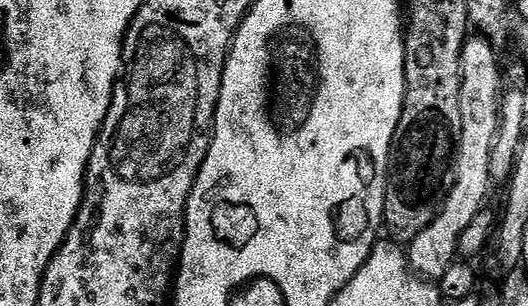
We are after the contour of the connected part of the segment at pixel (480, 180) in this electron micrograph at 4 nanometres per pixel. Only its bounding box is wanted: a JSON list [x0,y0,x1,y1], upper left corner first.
[408,36,504,280]

